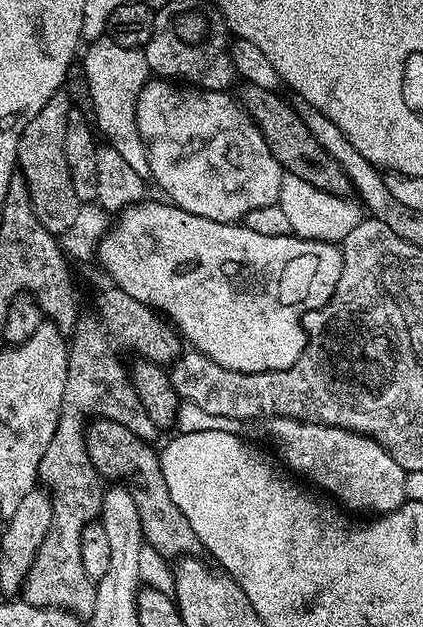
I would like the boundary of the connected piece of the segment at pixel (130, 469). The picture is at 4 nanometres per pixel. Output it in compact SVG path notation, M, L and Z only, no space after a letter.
M92 418L85 428L85 434L87 452L100 476L107 481L126 481L129 484L146 546L157 549L157 553L166 557L194 556L200 550L199 539L193 533L193 525L189 525L185 513L181 513L181 509L177 509L169 497L159 464L159 451L151 448L154 446L148 440L137 437L133 429L112 419Z

